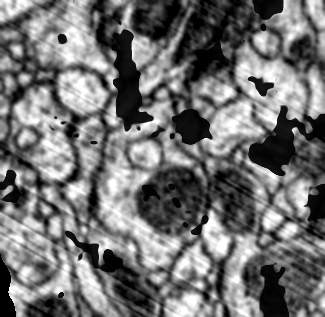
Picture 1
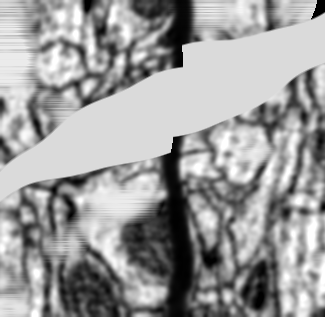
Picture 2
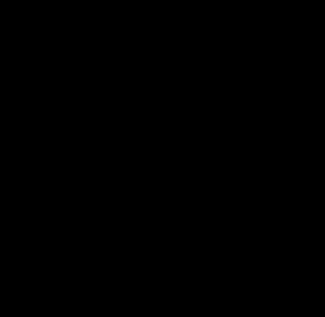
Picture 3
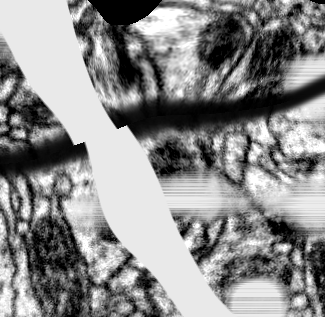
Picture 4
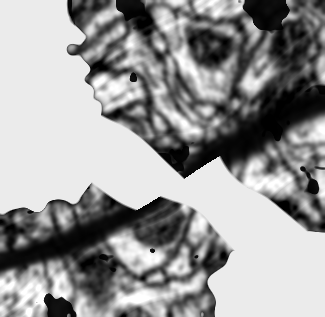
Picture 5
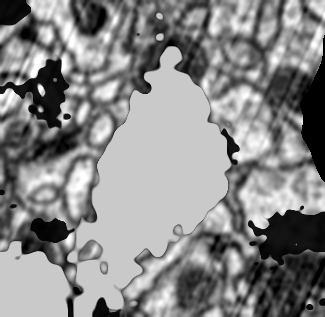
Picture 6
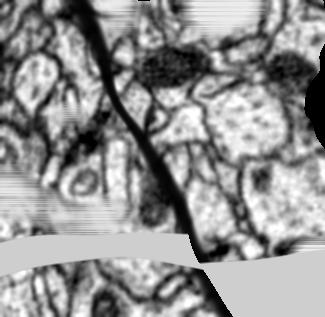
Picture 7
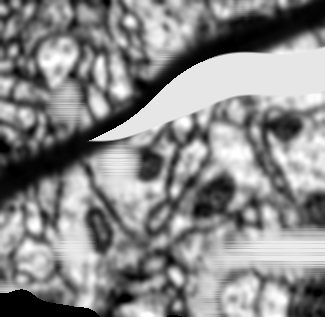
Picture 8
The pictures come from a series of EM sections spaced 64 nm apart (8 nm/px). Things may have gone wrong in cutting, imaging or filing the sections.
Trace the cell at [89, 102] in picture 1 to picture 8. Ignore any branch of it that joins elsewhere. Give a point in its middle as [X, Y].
[58, 58]

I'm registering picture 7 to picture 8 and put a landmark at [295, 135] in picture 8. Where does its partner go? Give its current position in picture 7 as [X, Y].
[268, 185]

